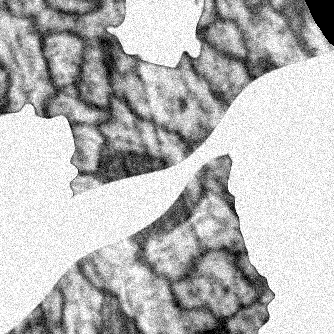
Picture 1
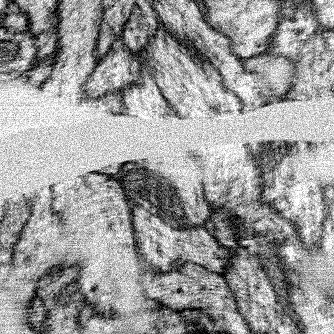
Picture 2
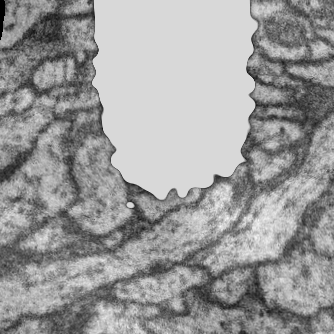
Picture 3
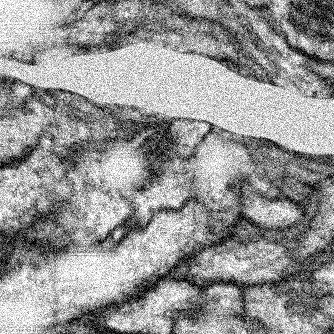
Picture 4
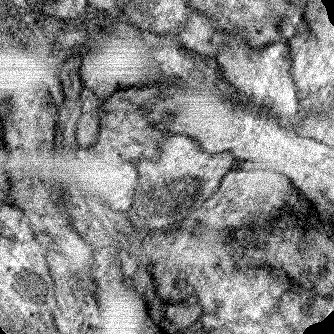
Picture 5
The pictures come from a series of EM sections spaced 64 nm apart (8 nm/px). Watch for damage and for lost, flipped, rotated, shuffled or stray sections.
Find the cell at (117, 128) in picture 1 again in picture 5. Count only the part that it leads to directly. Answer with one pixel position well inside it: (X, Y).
(179, 184)

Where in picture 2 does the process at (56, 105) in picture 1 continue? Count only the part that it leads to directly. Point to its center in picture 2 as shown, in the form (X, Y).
(116, 67)

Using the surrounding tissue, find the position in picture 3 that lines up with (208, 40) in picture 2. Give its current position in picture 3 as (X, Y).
(268, 244)

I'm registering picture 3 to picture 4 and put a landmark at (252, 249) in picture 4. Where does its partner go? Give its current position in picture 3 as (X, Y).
(262, 216)

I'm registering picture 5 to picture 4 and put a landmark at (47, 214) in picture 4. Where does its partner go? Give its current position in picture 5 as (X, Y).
(289, 213)

